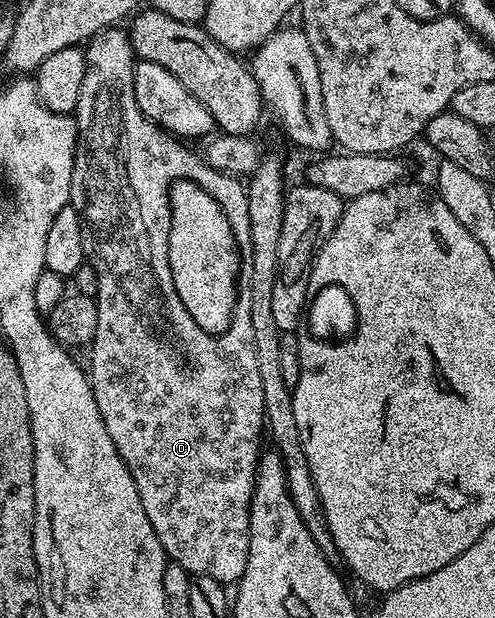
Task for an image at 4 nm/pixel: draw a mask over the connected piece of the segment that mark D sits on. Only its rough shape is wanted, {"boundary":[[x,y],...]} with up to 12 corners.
{"boundary":[[84,52],[94,402],[171,563],[232,586],[265,435],[250,306],[200,332],[164,184],[237,177]]}

